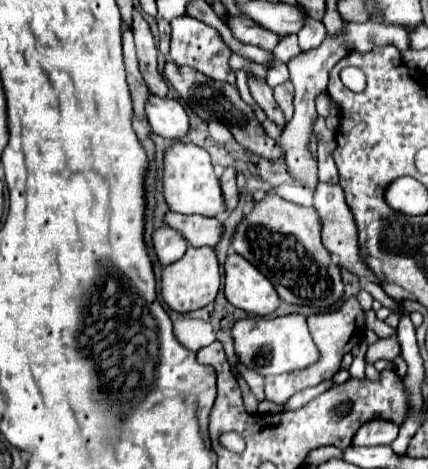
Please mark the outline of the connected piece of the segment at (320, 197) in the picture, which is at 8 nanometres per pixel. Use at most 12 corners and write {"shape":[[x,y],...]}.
{"shape":[[318,182],[314,208],[322,242],[370,282],[356,224],[340,184]]}

